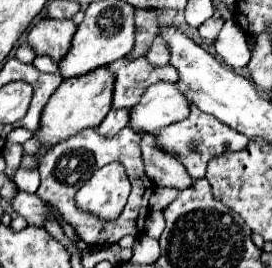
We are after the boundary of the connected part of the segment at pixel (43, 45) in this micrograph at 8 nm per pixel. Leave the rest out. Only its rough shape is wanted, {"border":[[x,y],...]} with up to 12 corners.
{"border":[[43,19],[27,41],[37,55],[59,63],[71,49],[77,25]]}

